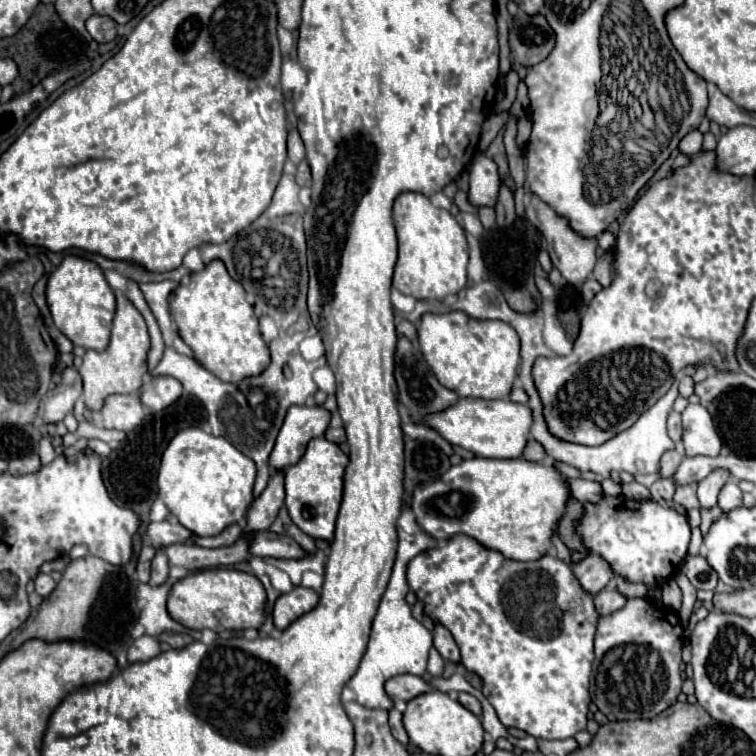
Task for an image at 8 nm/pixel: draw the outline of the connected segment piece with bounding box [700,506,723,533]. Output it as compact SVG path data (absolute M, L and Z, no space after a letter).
M715 506L711 509L700 509L700 515L702 515L702 523L700 523L700 529L702 529L702 533L706 533L706 529L710 529L710 525L712 525L712 519L714 516L721 516L722 510Z

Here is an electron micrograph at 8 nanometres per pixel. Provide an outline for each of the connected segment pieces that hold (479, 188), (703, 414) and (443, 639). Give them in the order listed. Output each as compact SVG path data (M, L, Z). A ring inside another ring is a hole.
M478 155L472 169L470 169L470 189L468 201L478 207L494 207L500 191L500 175L498 165L488 159L486 155Z
M688 405L682 411L682 443L688 457L706 455L716 457L722 448L722 439L714 427L714 421L704 405Z
M434 623L434 647L438 649L438 653L446 659L446 661L452 661L456 665L460 665L460 651L458 651L458 645L452 637L452 633L440 625L440 623Z

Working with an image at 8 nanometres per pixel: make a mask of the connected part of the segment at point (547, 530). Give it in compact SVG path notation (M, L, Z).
M472 457L458 465L452 465L440 479L418 485L412 493L410 509L416 515L416 523L434 539L448 539L452 535L468 535L486 549L500 551L514 561L536 561L552 549L552 535L556 523L562 517L564 501L568 499L568 483L556 467L530 463L526 459L484 459Z

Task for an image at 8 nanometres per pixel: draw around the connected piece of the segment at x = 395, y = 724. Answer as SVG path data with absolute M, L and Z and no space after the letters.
M396 707L390 709L390 729L392 729L394 737L396 737L402 745L408 743L408 735L406 735L404 725L402 725L402 713L400 713Z

